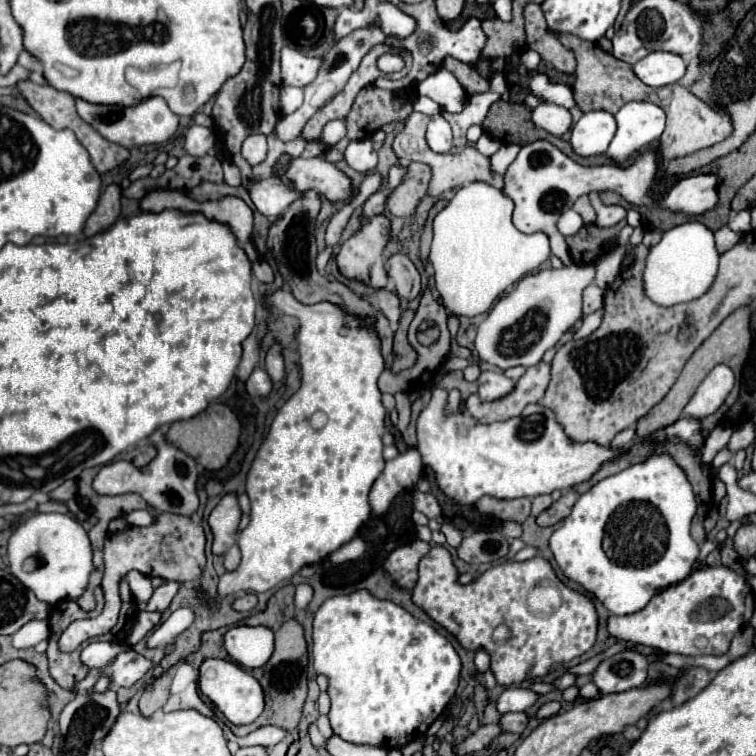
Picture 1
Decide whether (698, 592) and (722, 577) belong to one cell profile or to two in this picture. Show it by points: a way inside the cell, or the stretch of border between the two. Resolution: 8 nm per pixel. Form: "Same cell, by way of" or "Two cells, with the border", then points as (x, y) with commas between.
Same cell, by way of (712, 587)

